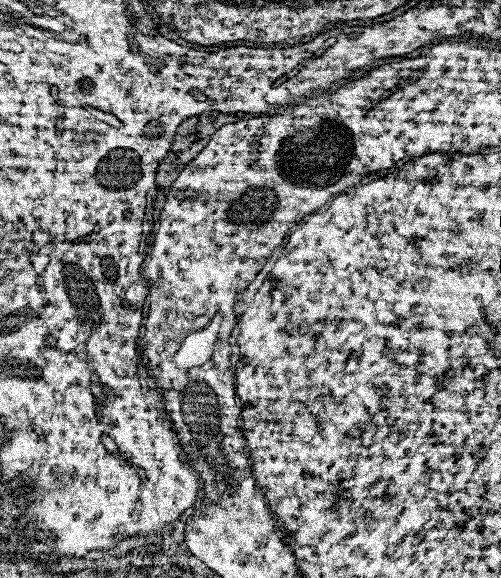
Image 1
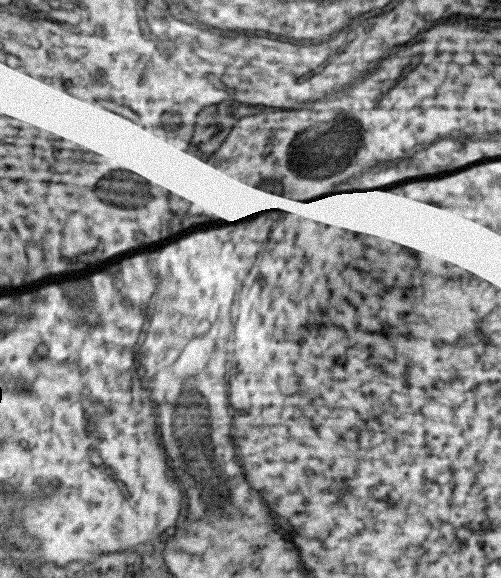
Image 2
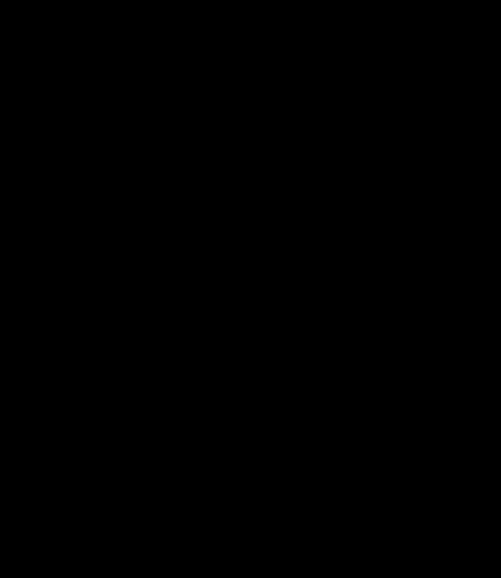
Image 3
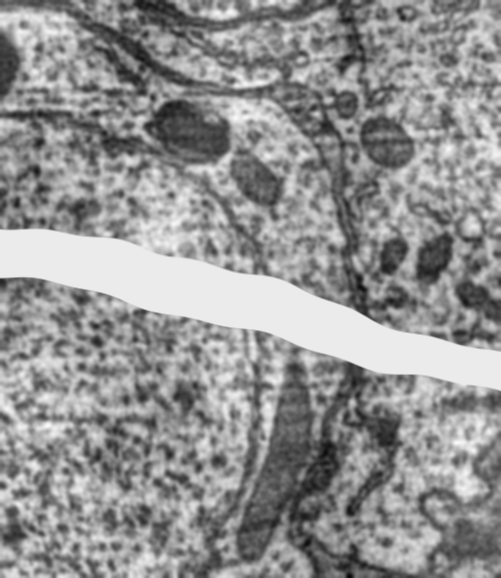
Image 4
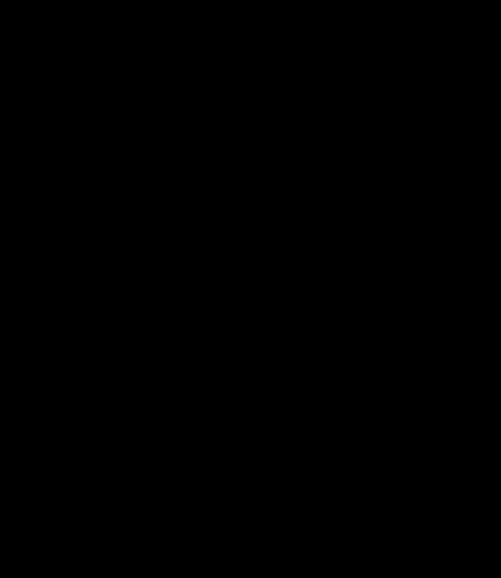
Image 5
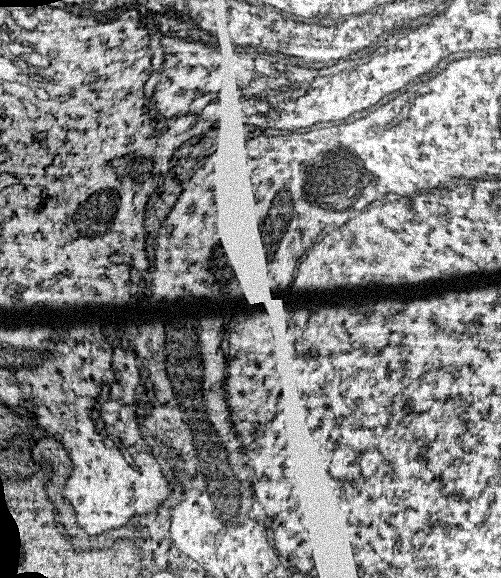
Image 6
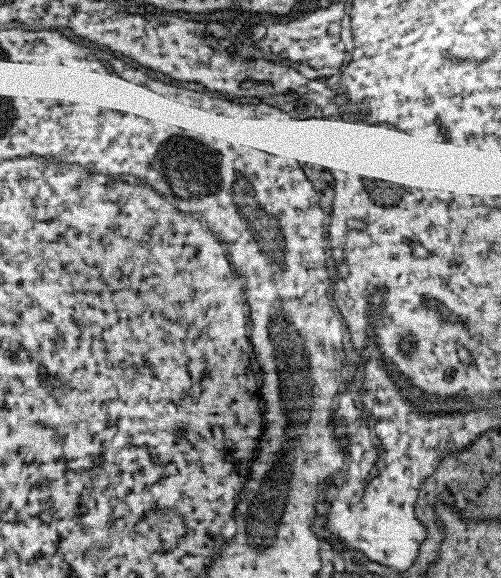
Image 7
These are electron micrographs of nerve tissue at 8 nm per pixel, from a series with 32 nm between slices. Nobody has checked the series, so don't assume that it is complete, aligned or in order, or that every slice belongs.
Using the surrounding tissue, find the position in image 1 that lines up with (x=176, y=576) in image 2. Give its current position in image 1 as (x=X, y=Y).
(x=195, y=556)

